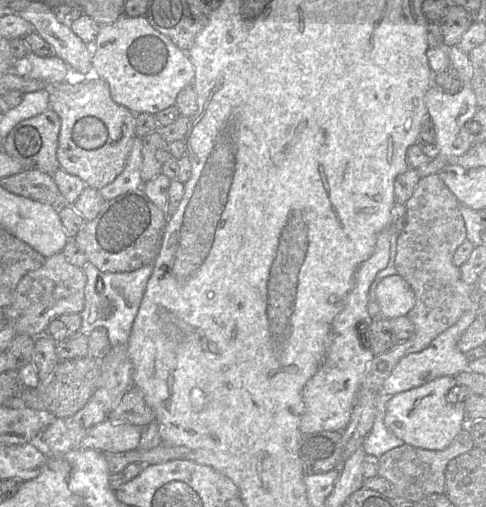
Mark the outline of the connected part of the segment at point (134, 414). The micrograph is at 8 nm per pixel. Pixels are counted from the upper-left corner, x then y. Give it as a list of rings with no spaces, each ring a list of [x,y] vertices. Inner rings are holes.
[[[132,387],[124,394],[120,404],[109,414],[108,420],[145,427],[155,422],[155,416],[146,404],[142,392]]]

